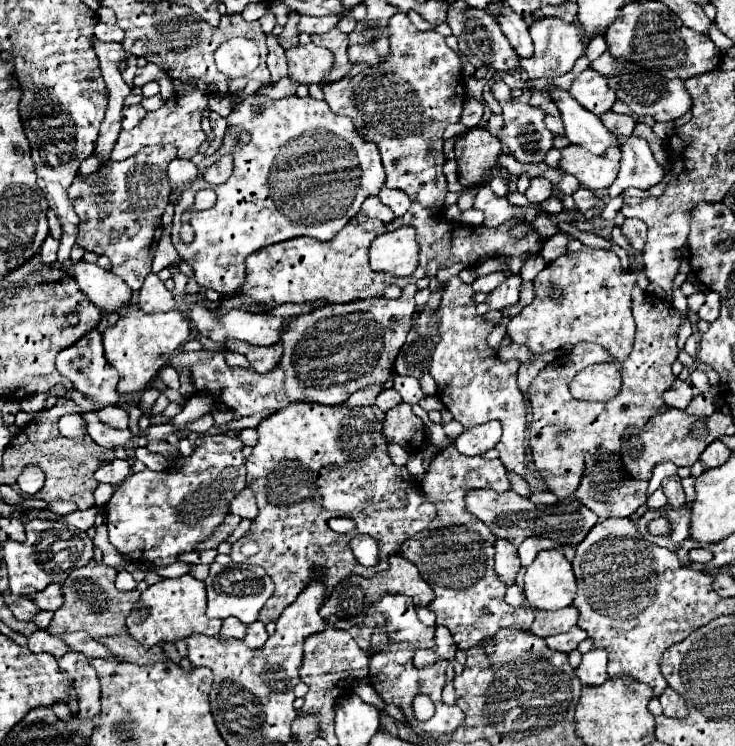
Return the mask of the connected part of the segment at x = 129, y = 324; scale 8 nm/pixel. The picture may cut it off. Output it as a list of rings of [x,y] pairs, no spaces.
[[[132,309],[126,317],[120,317],[116,325],[104,329],[104,355],[120,373],[118,393],[128,395],[146,389],[152,377],[156,377],[158,369],[168,363],[170,355],[188,339],[188,335],[188,317],[184,317],[184,313],[178,309],[168,313],[142,313],[140,309]]]

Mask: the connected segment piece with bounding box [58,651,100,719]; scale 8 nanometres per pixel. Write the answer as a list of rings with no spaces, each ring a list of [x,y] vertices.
[[[68,651],[62,657],[58,657],[58,667],[68,671],[70,677],[74,679],[74,687],[80,703],[78,717],[92,719],[96,713],[100,713],[100,683],[86,655],[80,651]]]

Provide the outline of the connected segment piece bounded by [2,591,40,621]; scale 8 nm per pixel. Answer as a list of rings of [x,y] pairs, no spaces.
[[[4,591],[2,597],[4,597],[4,603],[8,605],[8,609],[14,613],[14,617],[20,619],[20,621],[32,621],[32,617],[36,615],[36,611],[40,611],[32,603],[32,599],[26,597],[26,595],[14,595],[10,591]]]

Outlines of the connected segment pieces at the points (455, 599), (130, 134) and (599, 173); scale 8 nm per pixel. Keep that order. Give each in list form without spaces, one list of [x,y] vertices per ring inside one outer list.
[[[452,445],[432,459],[420,485],[426,499],[438,509],[434,523],[440,527],[424,529],[412,539],[406,539],[404,545],[400,545],[400,555],[414,563],[424,581],[432,587],[436,597],[428,609],[436,615],[436,625],[450,629],[458,649],[470,649],[484,641],[486,633],[496,633],[502,627],[530,629],[534,611],[524,605],[512,607],[504,601],[508,585],[500,581],[492,565],[492,531],[464,509],[464,493],[468,489],[510,489],[508,473],[500,459],[490,461],[484,457],[468,457],[458,453]]]
[[[194,91],[190,95],[172,97],[158,111],[146,113],[146,117],[132,131],[122,131],[110,153],[110,159],[112,161],[128,159],[134,153],[138,153],[142,147],[148,147],[148,145],[174,145],[178,149],[180,159],[192,159],[206,139],[204,131],[200,129],[202,111],[208,107],[206,101],[208,101],[208,95],[204,91]]]
[[[568,145],[560,149],[560,169],[574,175],[584,189],[608,189],[620,169],[620,147],[610,147],[604,155],[592,155],[580,145]]]

